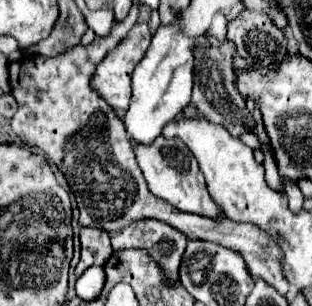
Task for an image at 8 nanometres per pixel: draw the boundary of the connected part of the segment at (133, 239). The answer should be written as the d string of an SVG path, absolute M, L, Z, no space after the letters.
M144 218L130 222L126 228L114 232L110 236L114 250L126 248L144 248L158 260L170 280L178 280L178 266L182 252L186 248L186 236L182 232L170 228L168 224L160 224L160 220Z

